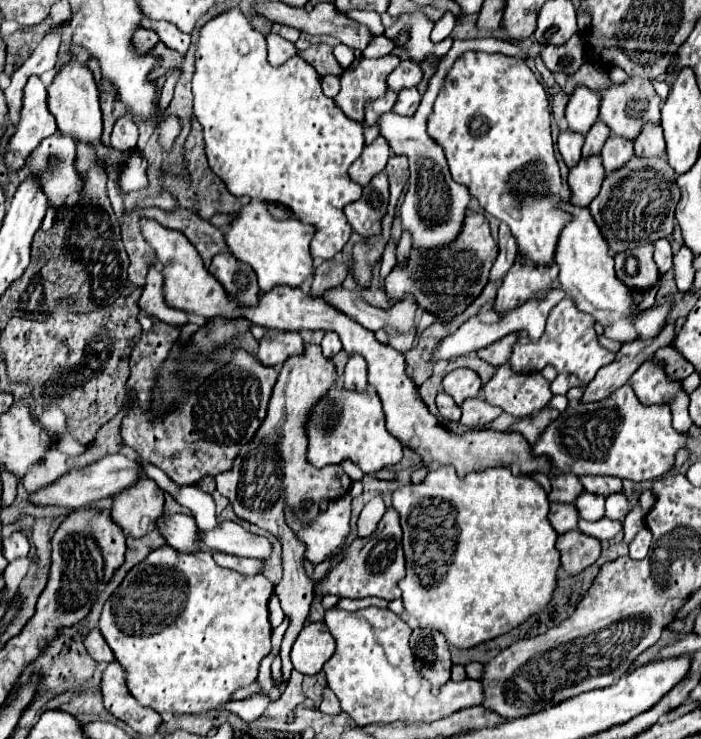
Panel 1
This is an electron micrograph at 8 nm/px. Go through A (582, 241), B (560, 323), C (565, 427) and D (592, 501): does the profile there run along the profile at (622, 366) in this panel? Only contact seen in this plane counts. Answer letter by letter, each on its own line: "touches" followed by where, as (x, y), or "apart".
A: touches (647, 338)
B: touches (601, 368)
C: touches (605, 397)
D: apart

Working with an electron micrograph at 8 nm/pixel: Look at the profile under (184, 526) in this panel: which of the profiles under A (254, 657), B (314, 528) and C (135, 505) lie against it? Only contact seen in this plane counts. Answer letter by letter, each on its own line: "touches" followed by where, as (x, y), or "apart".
A: touches (181, 550)
B: apart
C: touches (156, 521)

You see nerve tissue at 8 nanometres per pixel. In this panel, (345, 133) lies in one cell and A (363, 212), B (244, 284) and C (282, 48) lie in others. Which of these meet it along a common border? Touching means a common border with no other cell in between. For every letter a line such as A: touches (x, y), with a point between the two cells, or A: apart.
A: touches (346, 205)
B: apart
C: touches (266, 55)

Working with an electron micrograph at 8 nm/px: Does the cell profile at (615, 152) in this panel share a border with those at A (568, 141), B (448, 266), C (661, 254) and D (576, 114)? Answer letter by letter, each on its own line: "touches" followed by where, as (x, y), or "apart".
A: apart
B: apart
C: apart
D: apart

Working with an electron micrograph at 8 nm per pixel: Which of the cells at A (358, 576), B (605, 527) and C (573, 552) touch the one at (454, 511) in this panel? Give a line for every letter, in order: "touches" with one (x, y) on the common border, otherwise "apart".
A: touches (403, 549)
B: apart
C: touches (558, 551)

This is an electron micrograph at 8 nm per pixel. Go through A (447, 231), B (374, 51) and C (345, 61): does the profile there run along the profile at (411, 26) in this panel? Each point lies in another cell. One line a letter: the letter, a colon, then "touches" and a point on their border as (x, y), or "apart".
A: touches (448, 49)
B: touches (390, 40)
C: apart

